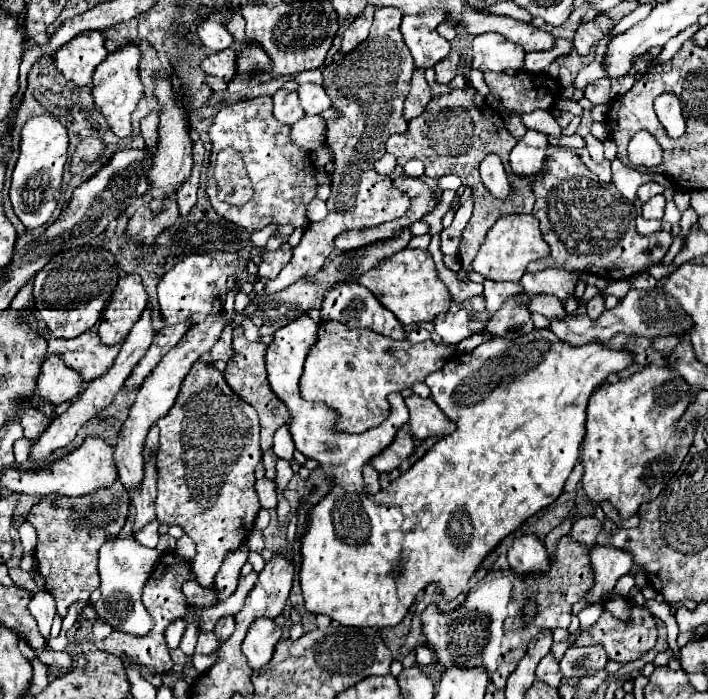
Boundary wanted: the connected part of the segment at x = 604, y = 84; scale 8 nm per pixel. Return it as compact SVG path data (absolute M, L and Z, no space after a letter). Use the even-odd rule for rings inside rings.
M608 78L594 80L592 84L586 86L584 96L586 96L588 100L592 100L594 106L598 106L598 104L608 104L608 102L610 102L610 80L608 80Z

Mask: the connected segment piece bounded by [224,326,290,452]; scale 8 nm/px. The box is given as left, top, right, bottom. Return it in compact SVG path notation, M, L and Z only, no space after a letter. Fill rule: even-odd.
M234 328L232 334L232 360L227 363L226 370L224 370L224 380L228 382L228 386L250 406L254 406L260 414L260 426L262 426L262 452L272 448L272 436L274 432L284 426L290 420L290 414L286 410L286 406L276 398L276 394L272 394L268 380L266 380L266 344L262 340L256 342L246 342L242 328ZM272 410L278 410L278 414L274 414Z

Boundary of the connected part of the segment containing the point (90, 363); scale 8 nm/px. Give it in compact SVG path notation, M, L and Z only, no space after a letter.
M38 320L40 326L40 338L44 338L48 342L48 352L44 358L56 354L60 356L70 368L76 368L84 382L92 382L94 378L98 378L100 374L108 372L112 368L112 362L118 356L120 344L118 346L104 346L98 338L96 332L88 330L86 334L80 334L72 340L64 340L64 338L54 338L48 330L48 326L44 326L44 322Z

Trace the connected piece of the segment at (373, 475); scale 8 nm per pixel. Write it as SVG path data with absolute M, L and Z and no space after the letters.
M366 464L364 466L364 484L366 484L366 490L368 494L378 494L380 492L380 480L378 480L378 472L374 466Z

